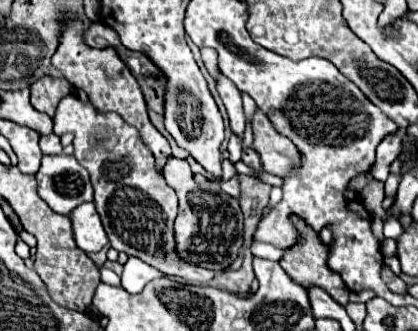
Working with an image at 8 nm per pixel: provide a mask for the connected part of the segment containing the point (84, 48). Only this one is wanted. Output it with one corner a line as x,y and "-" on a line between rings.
68,21
64,25
64,33
60,39
60,47
52,57
52,65
56,69
60,69
64,73
64,77
76,85
78,89
82,89
90,103
98,109
98,111
114,111
118,113
126,123
134,125
144,143
150,147
150,151
156,157
156,169
158,173
162,173
166,161
172,157
172,149
168,145
168,141
158,133
158,129
150,123
148,119
148,111
146,111
146,101
142,97
140,85
134,79
134,75
130,73
130,69
122,63
122,59
118,59
114,49
90,49
84,41
82,41
82,23
80,21

